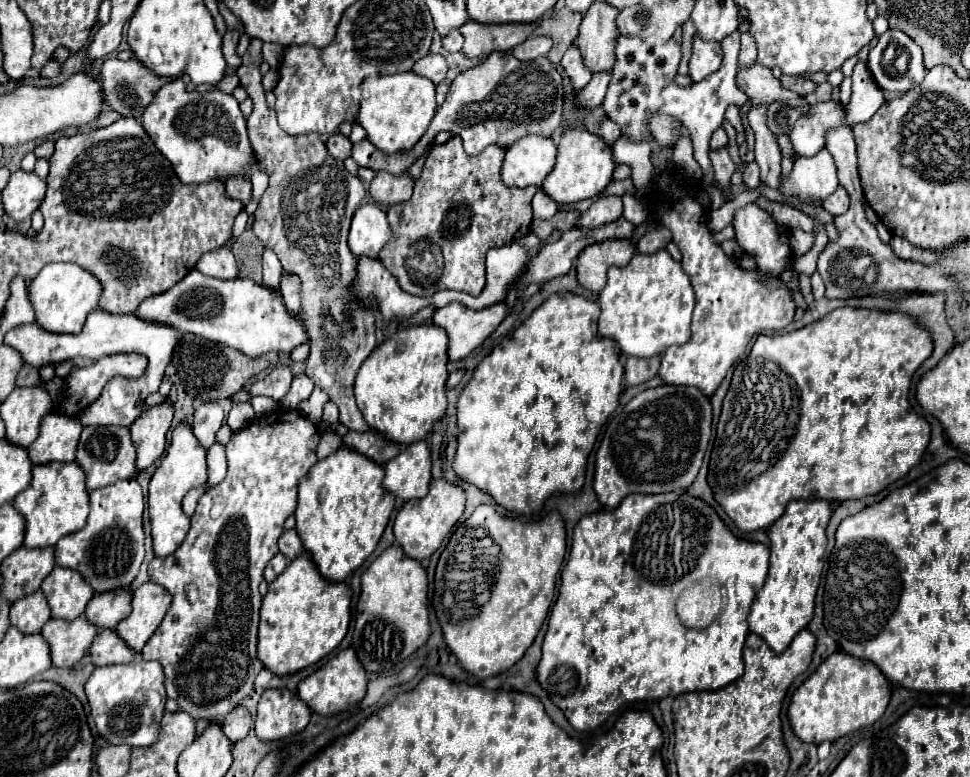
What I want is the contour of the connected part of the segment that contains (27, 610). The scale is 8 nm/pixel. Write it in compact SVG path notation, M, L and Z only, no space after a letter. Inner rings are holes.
M41 591L31 593L11 605L11 625L23 633L39 633L51 617L51 609Z

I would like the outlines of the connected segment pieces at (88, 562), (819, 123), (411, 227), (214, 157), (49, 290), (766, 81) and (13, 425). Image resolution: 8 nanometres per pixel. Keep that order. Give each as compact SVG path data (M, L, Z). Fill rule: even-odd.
M133 477L107 485L107 489L95 489L95 493L91 493L91 513L87 525L81 531L65 535L57 541L55 563L79 571L95 593L129 587L145 557L141 527L143 507L143 491Z
M835 101L815 103L811 105L811 117L797 119L791 141L795 147L795 155L815 155L825 147L827 129L835 129L835 125L845 125L845 105Z
M455 135L443 145L433 145L421 177L415 181L413 197L387 209L393 239L379 253L379 261L383 261L385 269L395 273L407 293L431 297L437 291L455 289L479 295L485 285L487 251L509 245L529 233L531 199L537 187L505 187L501 181L503 157L505 149L499 145L489 145L483 153L471 157L463 151L461 137ZM419 239L429 239L439 245L445 259L443 275L431 287L415 285L405 271L405 259L413 257L411 245Z
M173 81L155 93L155 101L143 109L139 121L183 183L207 183L221 175L247 175L249 169L252 200L245 206L245 211L249 216L253 215L267 189L267 175L259 169L259 163L253 163L255 153L249 145L245 117L233 95L221 91L189 93L185 91L183 81Z
M49 263L29 285L29 297L35 307L37 323L51 333L79 333L85 325L85 319L95 307L99 309L99 297L103 287L97 277L91 277L83 267L75 263Z
M757 61L753 65L745 65L739 67L736 75L736 85L751 97L751 103L773 103L773 101L783 101L787 105L799 107L803 115L809 113L809 105L793 91L787 91L781 87L779 79L775 79L771 75L771 69L767 69L765 65L757 65Z
M15 387L1 405L7 441L29 447L39 437L43 415L51 409L51 397L43 387Z

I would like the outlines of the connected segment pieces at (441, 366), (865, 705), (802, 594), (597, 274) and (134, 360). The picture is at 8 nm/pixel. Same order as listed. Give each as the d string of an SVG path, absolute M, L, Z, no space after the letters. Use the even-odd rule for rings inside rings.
M431 323L397 329L373 349L355 377L355 401L371 429L395 443L425 439L447 409L445 383L449 377L447 333Z
M835 651L793 693L787 715L793 733L801 741L819 745L821 741L837 741L847 733L873 725L885 713L889 699L891 683L887 677L883 677L875 663L851 657L843 651Z
M823 499L791 501L785 513L769 527L771 561L765 585L755 595L749 613L749 631L763 637L771 651L781 653L793 637L805 629L813 617L815 593L823 573L823 553L827 549L827 523L831 519L831 503Z
M607 239L595 245L589 245L577 257L577 281L599 293L607 283L607 269L611 265L625 267L635 255L635 245L629 239Z
M117 353L107 355L95 361L91 367L73 369L67 381L67 397L63 397L63 405L59 411L71 417L77 417L81 409L91 405L99 395L103 385L121 375L127 379L139 379L147 369L147 357L139 353Z

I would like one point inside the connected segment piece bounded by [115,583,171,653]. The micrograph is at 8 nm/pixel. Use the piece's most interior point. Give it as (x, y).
(150, 602)

